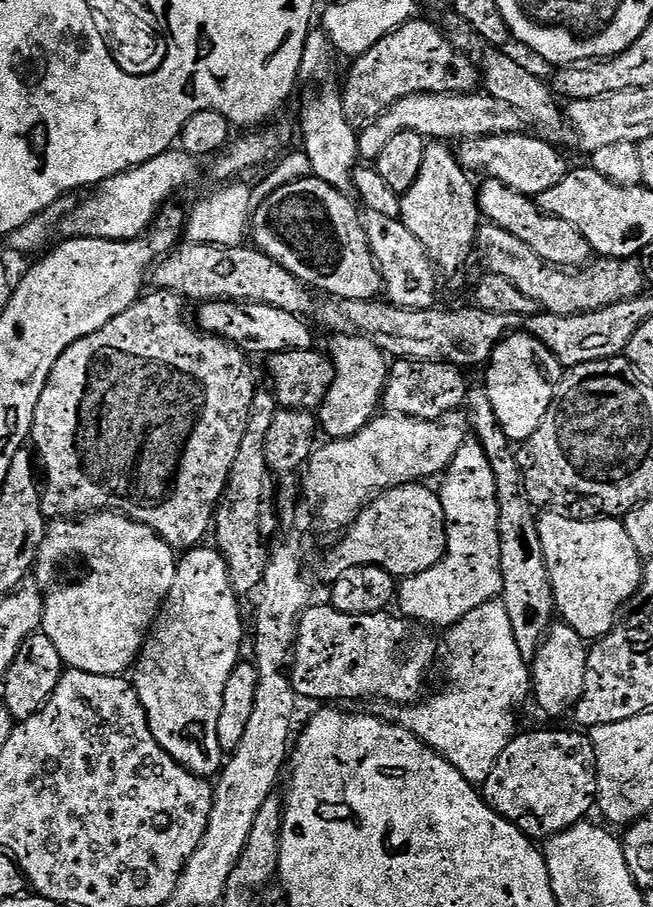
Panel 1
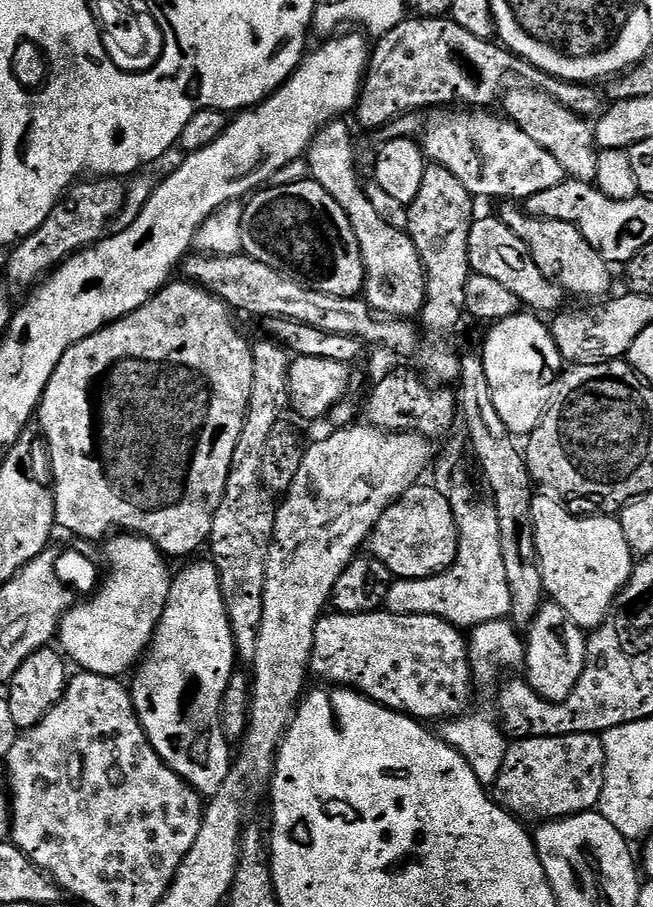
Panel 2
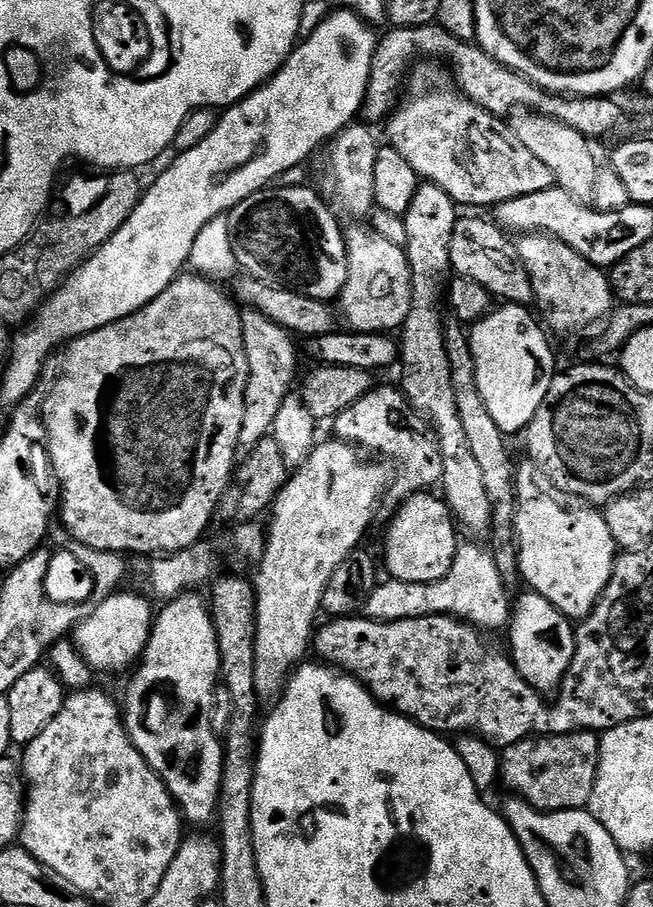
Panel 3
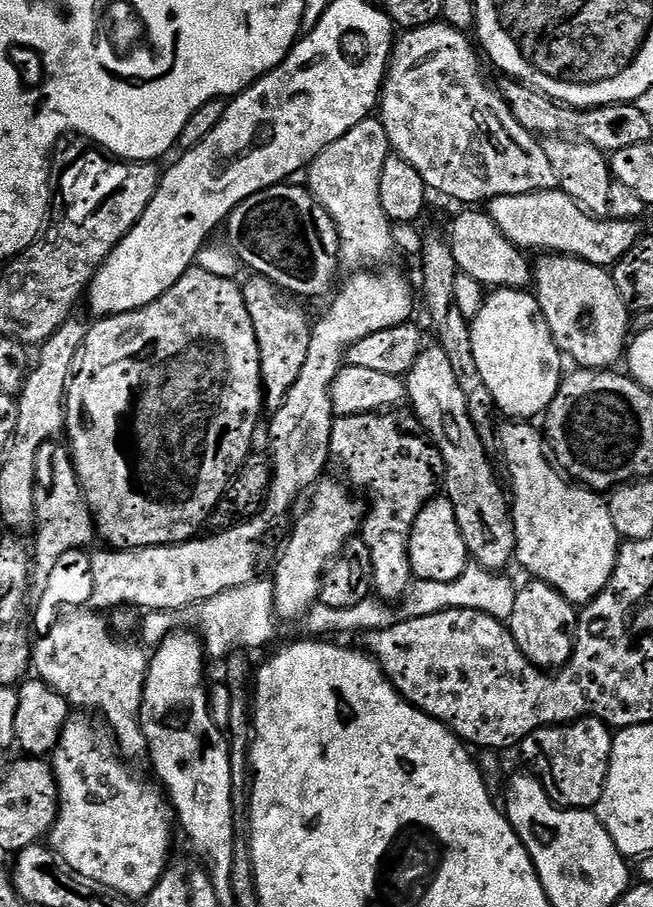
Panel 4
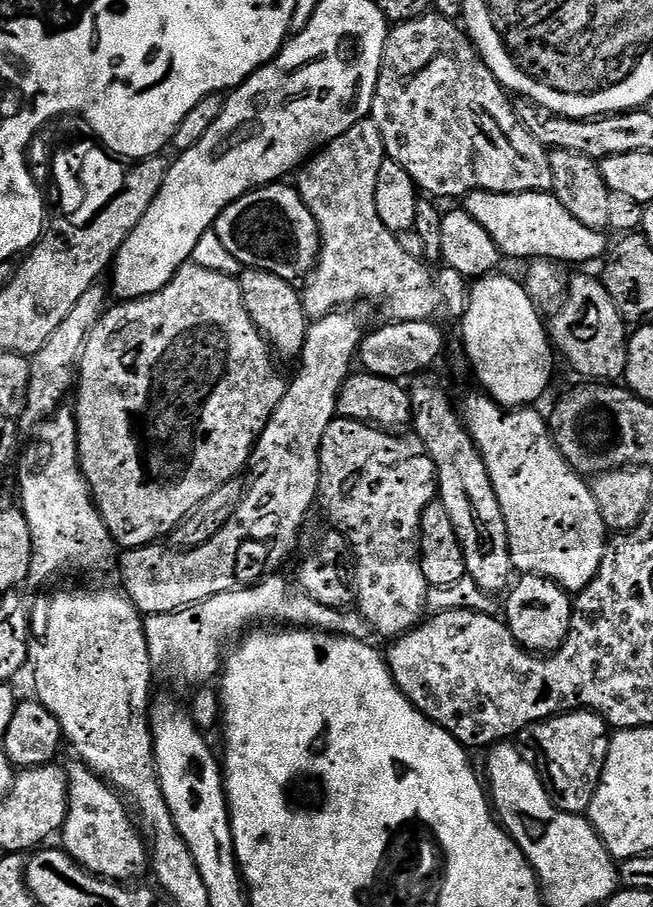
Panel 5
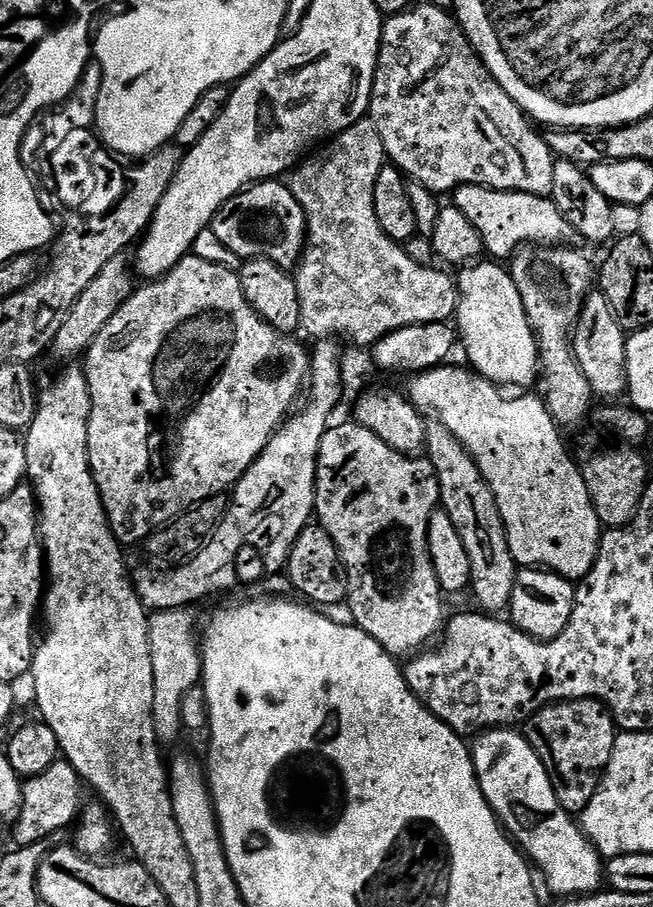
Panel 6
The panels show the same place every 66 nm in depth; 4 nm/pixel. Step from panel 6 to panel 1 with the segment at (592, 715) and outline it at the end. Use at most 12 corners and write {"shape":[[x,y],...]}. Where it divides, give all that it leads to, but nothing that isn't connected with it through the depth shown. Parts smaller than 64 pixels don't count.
{"shape":[[521,731],[482,785],[533,842],[597,803],[592,737]]}

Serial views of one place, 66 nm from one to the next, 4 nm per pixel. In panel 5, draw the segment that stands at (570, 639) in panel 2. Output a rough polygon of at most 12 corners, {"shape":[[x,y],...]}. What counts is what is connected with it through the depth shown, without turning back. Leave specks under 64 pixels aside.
{"shape":[[524,574],[503,613],[533,654],[568,637],[573,597],[545,576]]}

